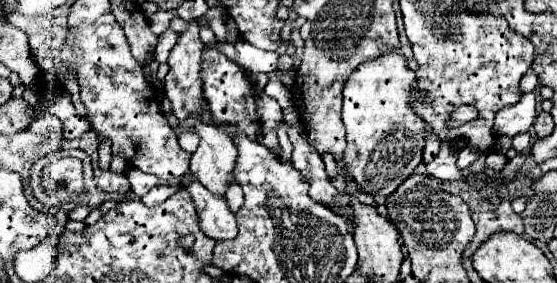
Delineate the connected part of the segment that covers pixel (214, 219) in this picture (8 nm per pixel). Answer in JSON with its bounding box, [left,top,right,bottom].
[183,175,237,241]

